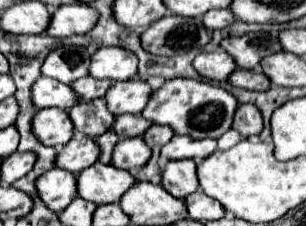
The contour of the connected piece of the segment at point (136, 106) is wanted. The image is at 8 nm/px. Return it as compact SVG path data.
M125 80L125 82L115 82L109 92L105 94L107 108L111 114L121 116L121 114L141 114L145 104L149 102L149 94L153 94L153 88L141 80Z

